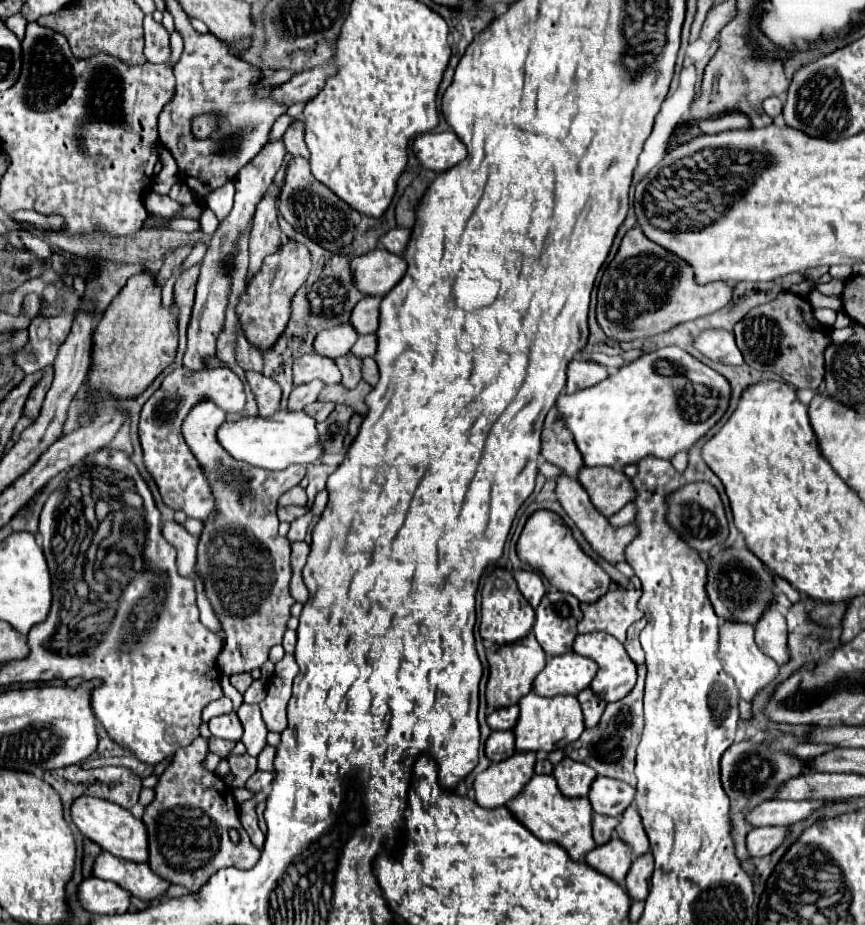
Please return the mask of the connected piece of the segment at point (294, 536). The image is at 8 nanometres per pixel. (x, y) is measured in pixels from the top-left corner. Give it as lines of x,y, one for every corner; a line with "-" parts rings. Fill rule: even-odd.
306,514
306,516
302,516
302,518
296,518
296,520
292,522
292,526
290,526
288,540
290,540
290,542
294,542
294,540
304,540
308,526
310,526
310,514

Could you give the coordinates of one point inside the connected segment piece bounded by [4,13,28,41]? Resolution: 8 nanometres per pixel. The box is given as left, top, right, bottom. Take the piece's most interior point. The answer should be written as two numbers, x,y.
17,23

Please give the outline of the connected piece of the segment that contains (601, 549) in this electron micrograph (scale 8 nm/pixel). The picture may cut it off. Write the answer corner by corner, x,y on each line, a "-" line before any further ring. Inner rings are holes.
558,476
556,478
556,498
558,502
562,504
564,512
574,520
574,524
580,528
580,532
584,534
584,538
588,540
588,544
592,546
594,552
598,552
604,560
608,560
610,564
616,564
616,562
622,562
624,560
624,548
626,544
636,536
636,526
620,526
620,528
612,528
610,522
592,506
586,490
582,488
582,484
574,478
568,478
568,476

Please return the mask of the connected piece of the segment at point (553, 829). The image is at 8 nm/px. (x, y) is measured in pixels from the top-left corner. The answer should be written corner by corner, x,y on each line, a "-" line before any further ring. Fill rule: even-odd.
534,776
524,790
506,804
508,810
540,840
558,842
572,860
582,860
596,848
592,838
592,806
588,798
566,798
556,786
554,776

